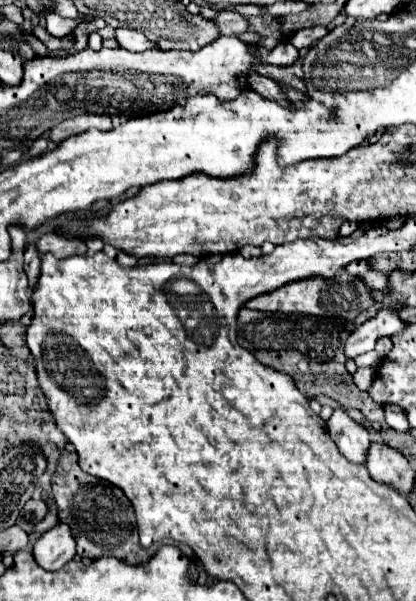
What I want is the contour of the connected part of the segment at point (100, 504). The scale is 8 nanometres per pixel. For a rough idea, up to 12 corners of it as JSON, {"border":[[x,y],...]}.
{"border":[[63,452],[53,478],[59,522],[77,554],[133,566],[135,512],[117,486]]}

